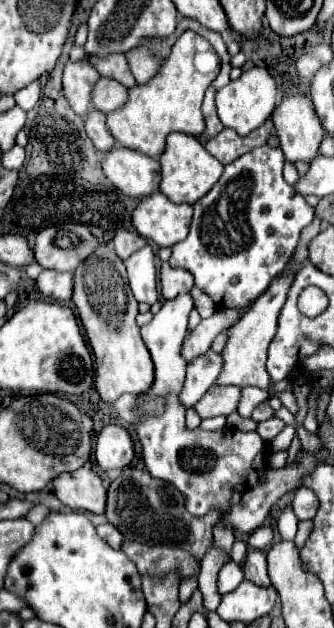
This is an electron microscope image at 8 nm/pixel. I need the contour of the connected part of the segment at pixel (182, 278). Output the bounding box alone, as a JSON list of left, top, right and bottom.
[160,263,194,299]

